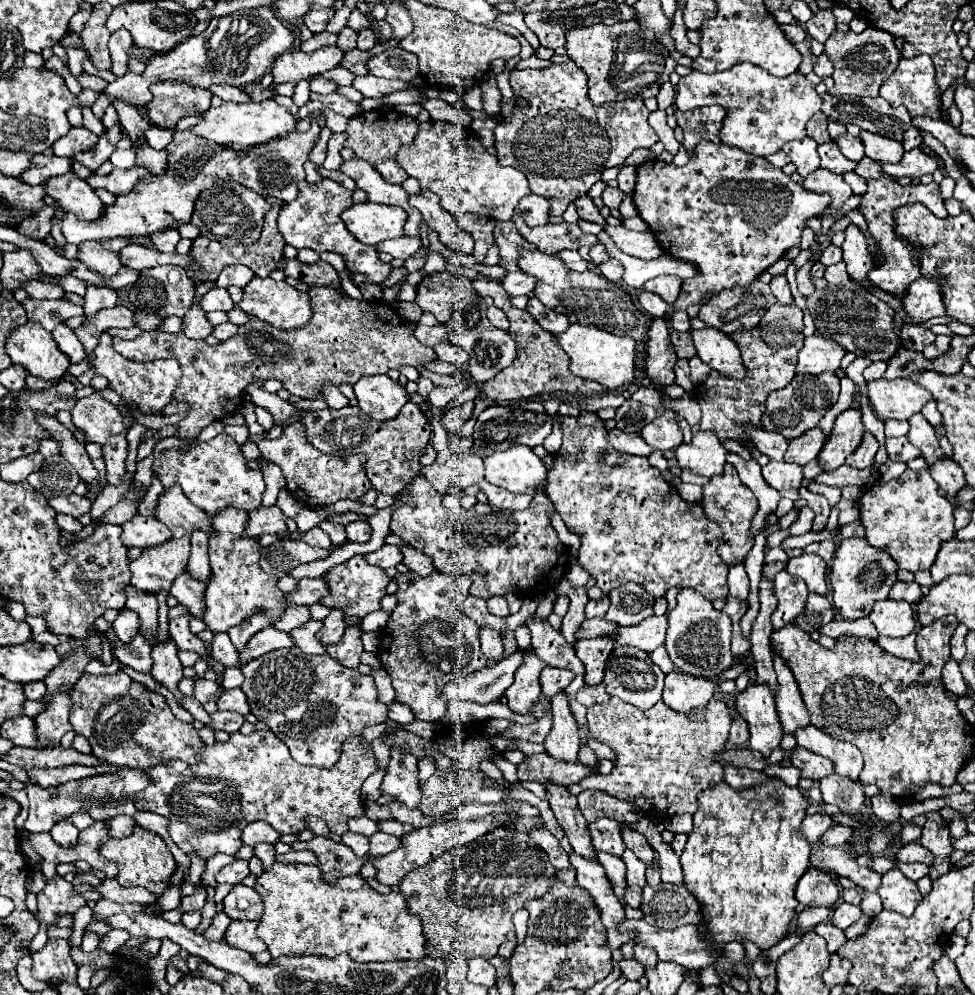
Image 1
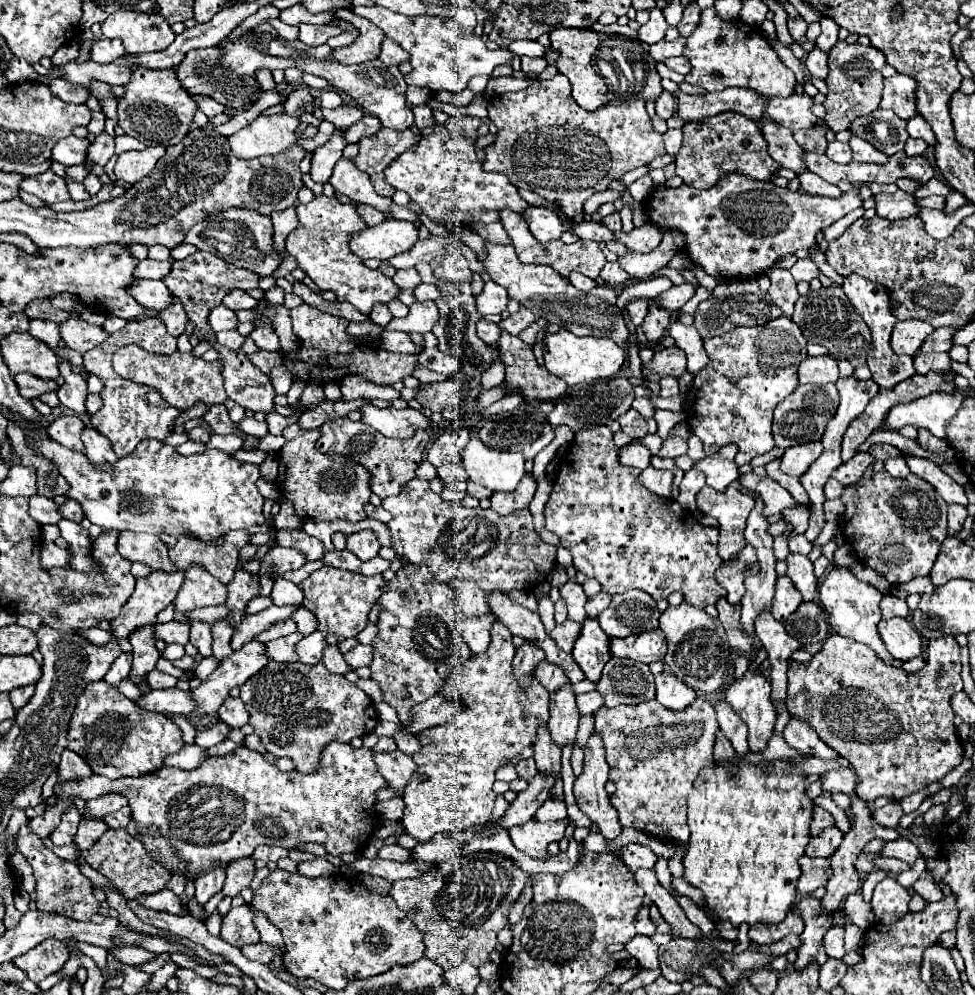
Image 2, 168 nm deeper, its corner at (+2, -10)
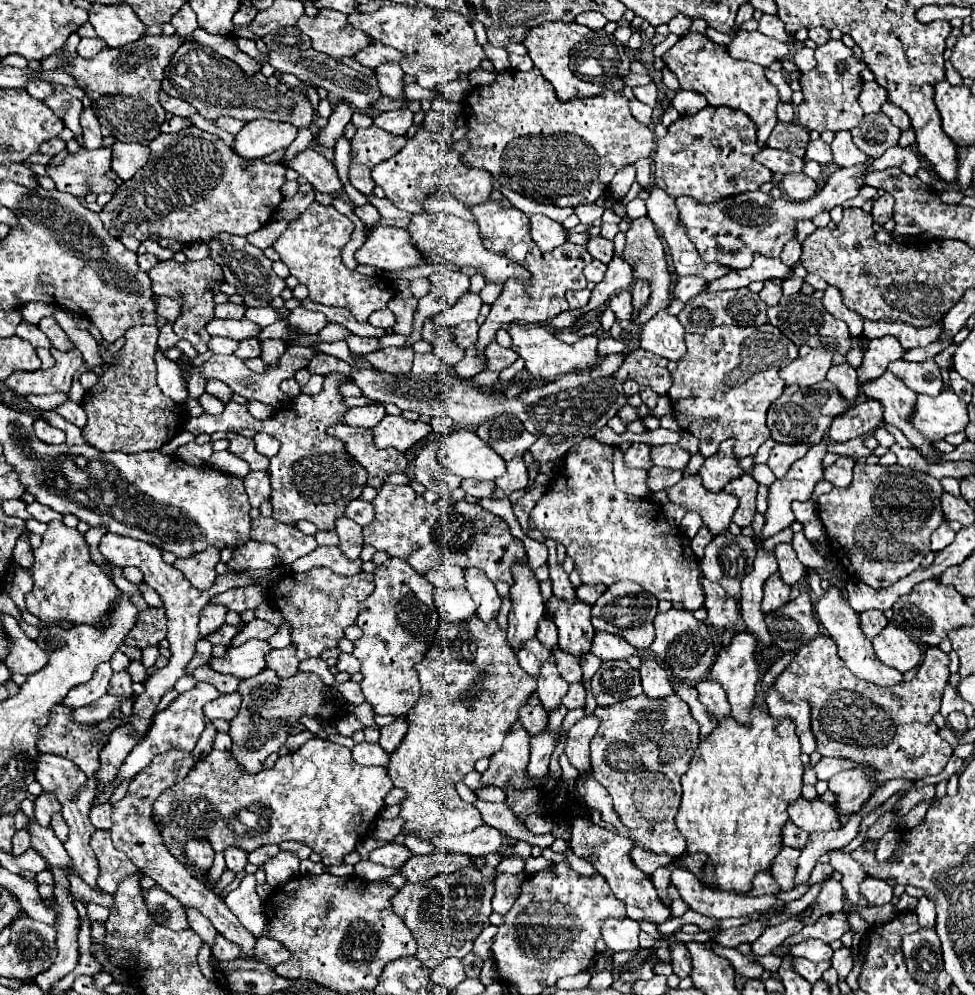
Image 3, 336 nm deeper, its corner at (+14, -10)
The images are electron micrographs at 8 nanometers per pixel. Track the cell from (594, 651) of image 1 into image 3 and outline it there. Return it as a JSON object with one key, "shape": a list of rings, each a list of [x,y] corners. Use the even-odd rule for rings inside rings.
{"shape":[[[550,598],[546,612],[554,616],[558,626],[558,648],[566,654],[572,654],[580,660],[592,648],[594,628],[590,624],[590,606],[584,602],[560,602],[558,598]]]}

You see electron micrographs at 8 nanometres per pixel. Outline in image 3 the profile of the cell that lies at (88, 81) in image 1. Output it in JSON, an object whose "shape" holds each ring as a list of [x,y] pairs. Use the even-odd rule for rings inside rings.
{"shape":[[[28,82],[26,92],[28,92],[32,98],[46,100],[46,98],[54,92],[54,86],[52,86],[52,84],[48,84],[48,82]]]}

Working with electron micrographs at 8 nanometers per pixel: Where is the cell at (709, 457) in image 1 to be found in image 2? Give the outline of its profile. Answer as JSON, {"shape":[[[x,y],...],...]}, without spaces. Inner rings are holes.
{"shape":[[[726,444],[724,448],[720,448],[716,454],[712,456],[706,456],[704,460],[696,462],[694,468],[702,470],[708,478],[708,486],[712,486],[714,490],[722,492],[726,490],[738,476],[738,466],[734,462],[734,456],[736,456],[736,444]]]}

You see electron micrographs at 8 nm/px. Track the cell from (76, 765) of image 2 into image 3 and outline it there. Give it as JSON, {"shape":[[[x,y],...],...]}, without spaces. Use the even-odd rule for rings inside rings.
{"shape":[[[40,754],[38,768],[36,768],[36,780],[40,782],[44,792],[52,792],[56,796],[56,800],[62,804],[62,816],[70,826],[70,838],[64,846],[66,846],[68,854],[72,856],[76,872],[84,878],[84,882],[88,882],[90,886],[96,886],[98,862],[96,862],[96,856],[94,856],[90,844],[88,844],[92,832],[96,830],[88,822],[88,812],[90,812],[94,796],[96,796],[96,782],[90,784],[88,778],[84,778],[82,770],[76,770],[76,766],[72,766],[72,762],[60,758],[60,756],[54,756],[54,754]]]}

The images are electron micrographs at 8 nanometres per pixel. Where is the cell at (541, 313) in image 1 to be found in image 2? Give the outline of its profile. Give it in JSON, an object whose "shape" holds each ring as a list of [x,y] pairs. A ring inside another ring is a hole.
{"shape":[[[540,318],[538,322],[534,322],[534,324],[532,324],[532,326],[528,326],[526,330],[522,330],[518,336],[522,338],[522,342],[524,342],[524,344],[532,346],[532,344],[534,344],[534,340],[536,340],[538,330],[540,330],[540,328],[546,328],[546,326],[548,326],[548,322],[544,322],[544,318]]]}

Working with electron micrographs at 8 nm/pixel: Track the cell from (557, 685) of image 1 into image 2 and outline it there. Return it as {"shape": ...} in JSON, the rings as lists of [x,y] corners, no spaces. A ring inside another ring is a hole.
{"shape":[[[542,660],[540,666],[536,666],[536,674],[534,674],[548,692],[554,692],[558,690],[562,684],[568,682],[564,670],[560,670],[558,666],[552,666],[548,660]]]}

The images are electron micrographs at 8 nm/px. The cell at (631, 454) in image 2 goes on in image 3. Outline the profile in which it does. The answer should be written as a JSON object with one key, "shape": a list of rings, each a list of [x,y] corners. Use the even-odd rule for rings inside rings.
{"shape":[[[632,444],[624,452],[624,464],[630,466],[630,468],[650,470],[652,468],[652,460],[648,460],[648,450],[650,450],[650,444]]]}

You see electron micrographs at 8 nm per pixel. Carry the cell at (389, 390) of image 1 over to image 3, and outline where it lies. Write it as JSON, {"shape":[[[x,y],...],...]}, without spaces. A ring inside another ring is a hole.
{"shape":[[[386,414],[380,424],[372,428],[374,432],[374,444],[376,448],[396,448],[406,452],[410,446],[414,446],[420,438],[432,432],[430,424],[424,424],[420,420],[410,422],[404,416],[390,416]]]}

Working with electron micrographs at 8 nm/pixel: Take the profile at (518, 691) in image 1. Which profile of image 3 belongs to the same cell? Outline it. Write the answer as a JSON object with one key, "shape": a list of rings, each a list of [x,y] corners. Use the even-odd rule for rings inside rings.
{"shape":[[[514,566],[512,610],[508,616],[508,644],[518,652],[528,640],[536,636],[538,622],[544,616],[544,602],[538,590],[538,580],[528,566]]]}

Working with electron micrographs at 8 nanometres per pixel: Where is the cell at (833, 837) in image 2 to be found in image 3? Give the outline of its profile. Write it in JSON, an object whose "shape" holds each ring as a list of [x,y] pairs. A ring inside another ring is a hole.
{"shape":[[[788,822],[788,826],[784,826],[784,834],[782,834],[782,842],[784,846],[790,846],[790,848],[804,848],[808,844],[810,836],[808,832],[800,830],[798,826],[792,826],[792,822]]]}

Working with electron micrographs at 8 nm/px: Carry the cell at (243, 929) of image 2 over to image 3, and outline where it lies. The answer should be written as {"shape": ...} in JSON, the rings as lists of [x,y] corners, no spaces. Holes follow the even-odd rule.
{"shape":[[[216,934],[216,940],[214,940],[214,946],[212,946],[212,956],[218,958],[218,960],[232,960],[232,958],[238,958],[242,954],[240,946],[236,946],[234,942],[226,940],[222,934]]]}

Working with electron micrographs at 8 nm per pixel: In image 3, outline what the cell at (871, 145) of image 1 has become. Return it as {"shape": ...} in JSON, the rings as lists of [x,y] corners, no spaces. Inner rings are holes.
{"shape":[[[838,132],[832,146],[832,154],[834,154],[834,162],[844,168],[844,166],[856,166],[856,164],[866,164],[868,156],[858,150],[852,142],[852,134],[850,132]]]}

